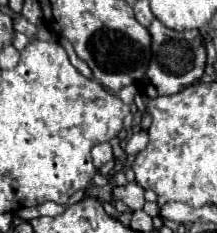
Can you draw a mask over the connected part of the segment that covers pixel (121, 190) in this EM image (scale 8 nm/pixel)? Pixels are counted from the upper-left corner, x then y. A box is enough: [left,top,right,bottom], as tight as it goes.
[113,182,145,210]

